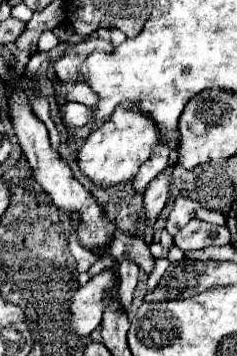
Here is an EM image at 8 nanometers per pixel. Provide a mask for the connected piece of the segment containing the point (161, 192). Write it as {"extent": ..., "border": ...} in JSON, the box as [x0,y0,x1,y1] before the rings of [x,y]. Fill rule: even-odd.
{"extent":[139,166,171,244],"border":[[[167,166],[161,174],[157,174],[157,178],[153,178],[153,182],[149,182],[145,196],[143,196],[145,222],[139,224],[139,232],[143,234],[143,240],[147,244],[153,242],[153,224],[169,198],[169,190],[171,190],[171,166]]]}

